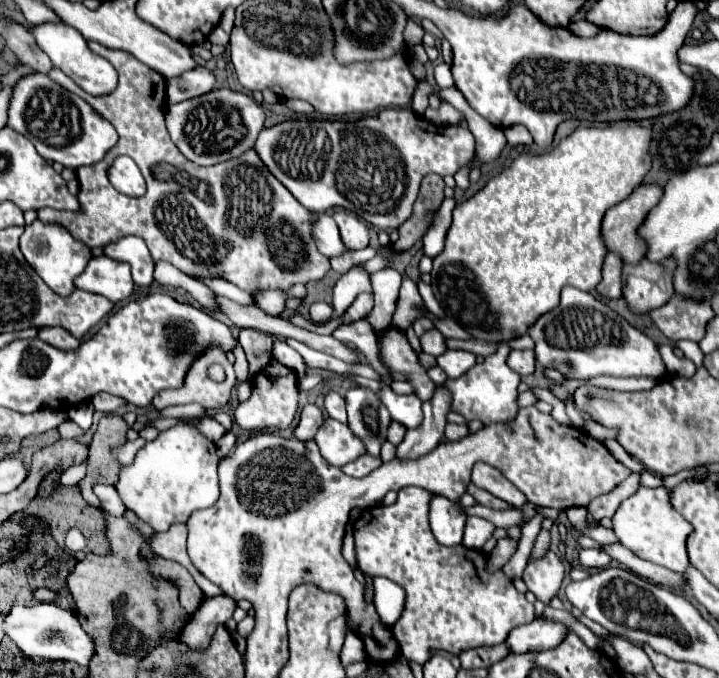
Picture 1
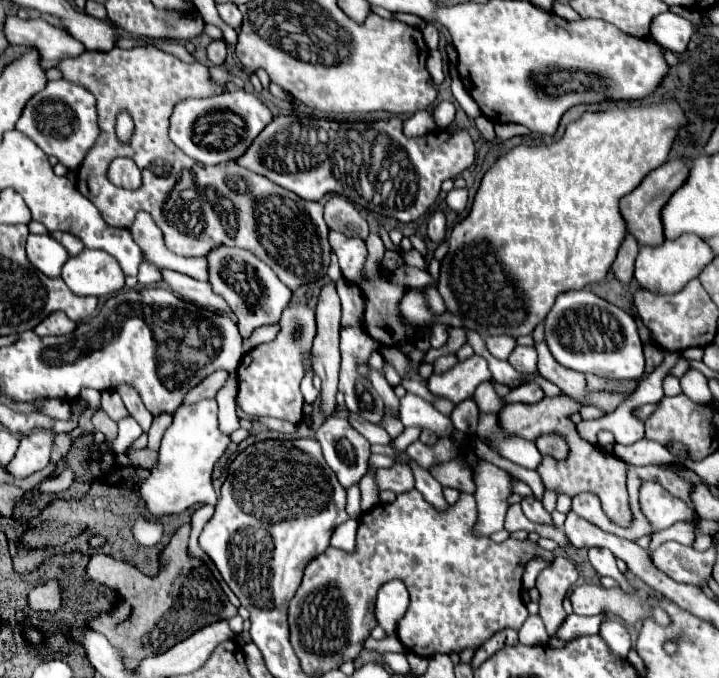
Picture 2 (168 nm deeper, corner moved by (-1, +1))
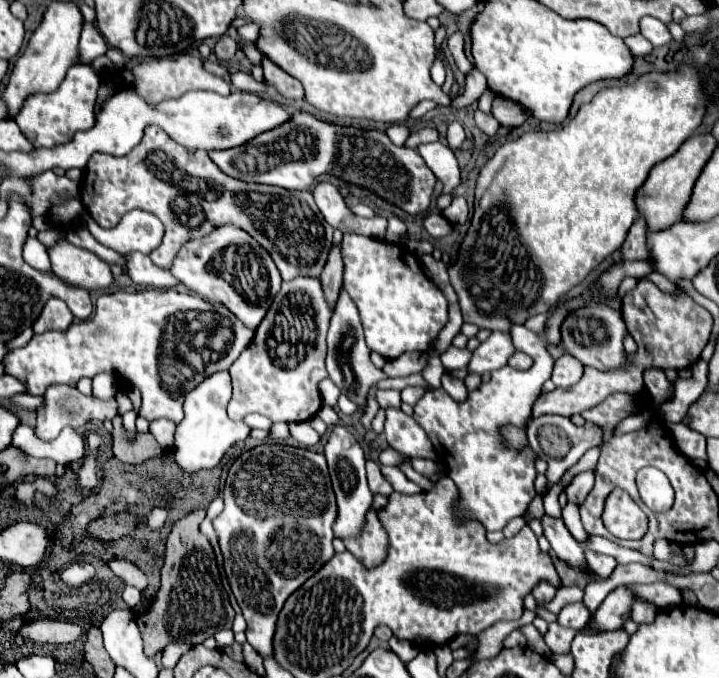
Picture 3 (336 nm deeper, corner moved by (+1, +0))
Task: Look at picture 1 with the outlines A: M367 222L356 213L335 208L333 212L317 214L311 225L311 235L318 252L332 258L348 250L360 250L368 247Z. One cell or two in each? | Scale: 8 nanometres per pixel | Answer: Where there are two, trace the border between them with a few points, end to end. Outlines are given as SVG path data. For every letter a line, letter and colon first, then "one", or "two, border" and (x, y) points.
A: two, border (331, 212), (331, 217), (337, 225), (341, 243), (347, 250)

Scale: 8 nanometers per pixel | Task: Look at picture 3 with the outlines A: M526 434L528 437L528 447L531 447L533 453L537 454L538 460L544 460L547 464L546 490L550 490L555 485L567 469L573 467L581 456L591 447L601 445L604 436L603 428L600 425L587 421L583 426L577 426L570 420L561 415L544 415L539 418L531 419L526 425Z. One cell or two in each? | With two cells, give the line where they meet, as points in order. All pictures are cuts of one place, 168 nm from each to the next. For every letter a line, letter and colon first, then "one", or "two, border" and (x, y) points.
A: one

